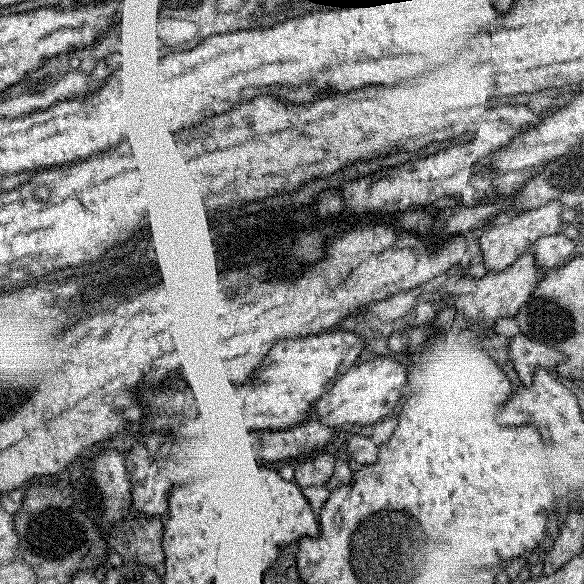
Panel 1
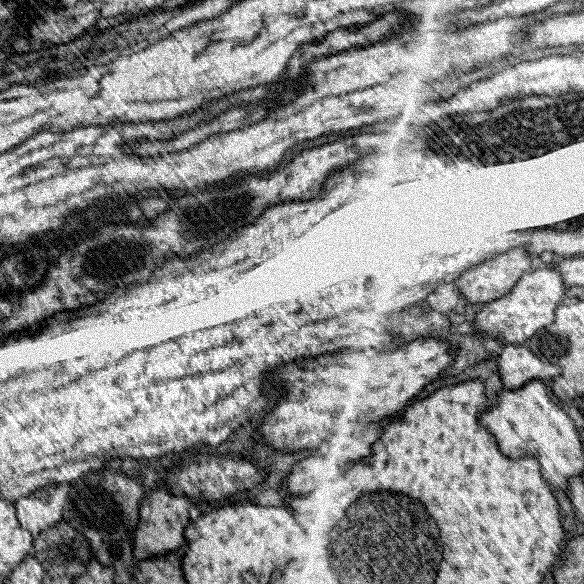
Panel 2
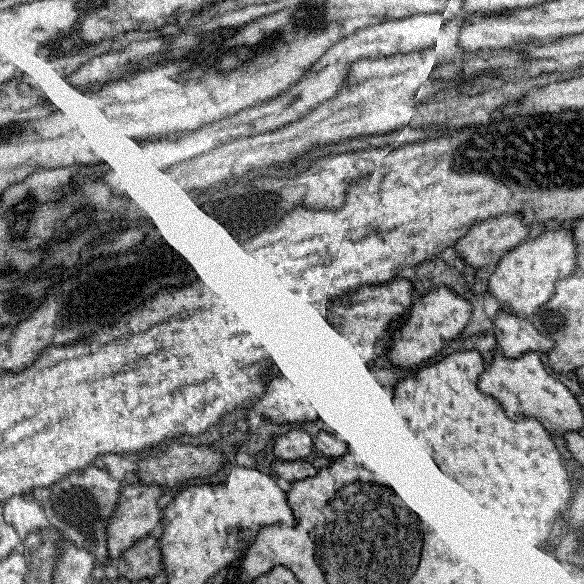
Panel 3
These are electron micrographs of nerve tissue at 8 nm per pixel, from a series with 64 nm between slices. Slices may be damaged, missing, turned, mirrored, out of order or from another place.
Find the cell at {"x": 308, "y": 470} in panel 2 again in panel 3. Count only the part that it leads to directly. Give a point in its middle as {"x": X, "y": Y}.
{"x": 297, "y": 445}

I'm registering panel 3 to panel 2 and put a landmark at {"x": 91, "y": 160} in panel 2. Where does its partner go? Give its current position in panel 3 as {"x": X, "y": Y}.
{"x": 84, "y": 198}

